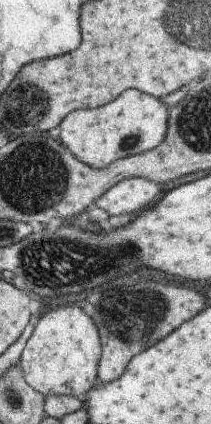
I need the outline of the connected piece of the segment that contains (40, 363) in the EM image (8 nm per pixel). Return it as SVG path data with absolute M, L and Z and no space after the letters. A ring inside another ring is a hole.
M59 307L46 311L37 321L18 361L24 380L44 396L80 398L96 381L101 355L98 329L79 307Z

